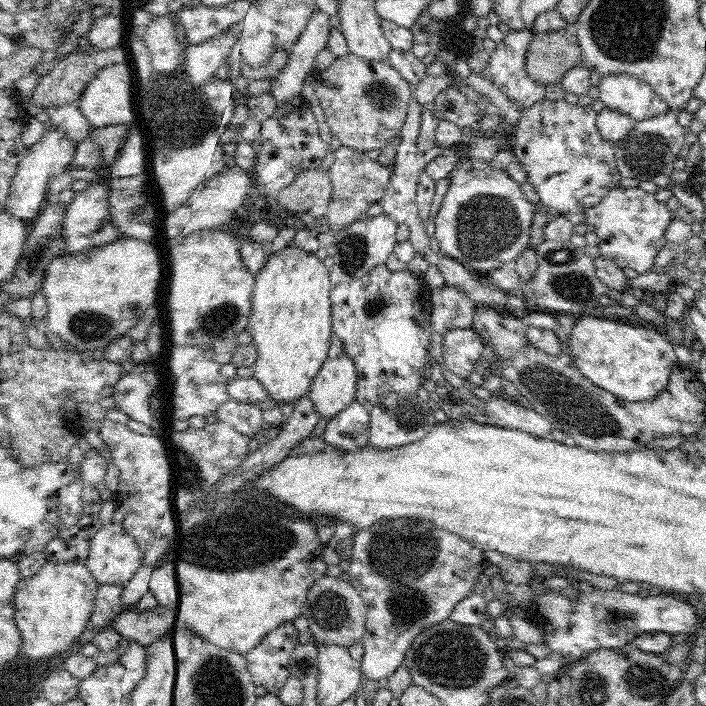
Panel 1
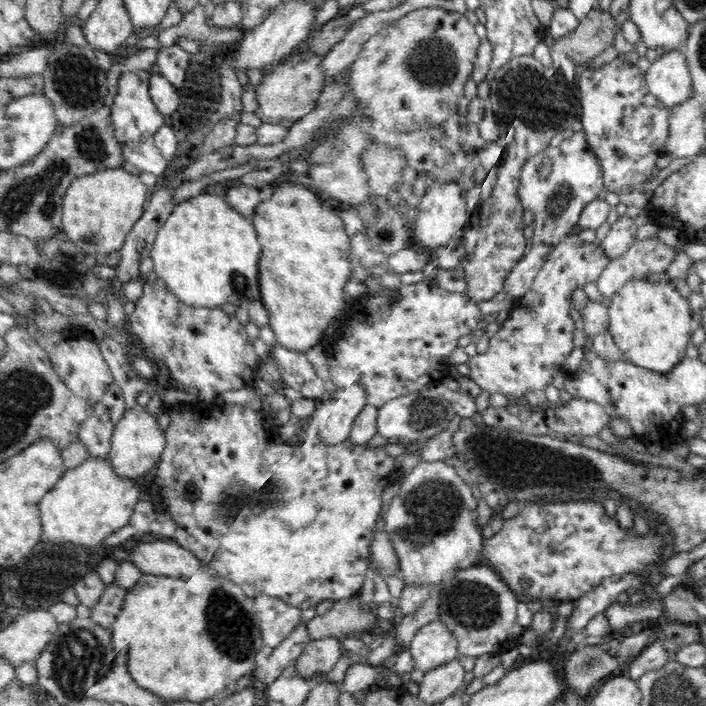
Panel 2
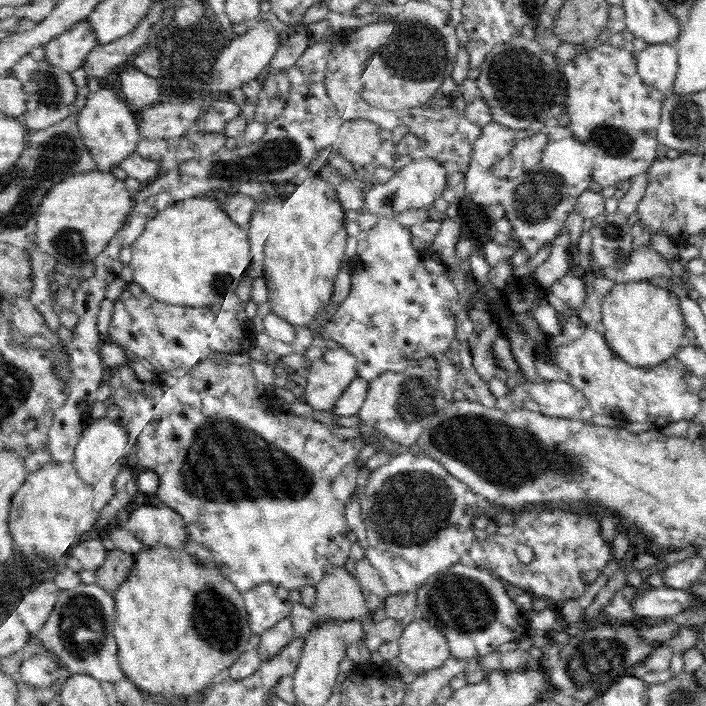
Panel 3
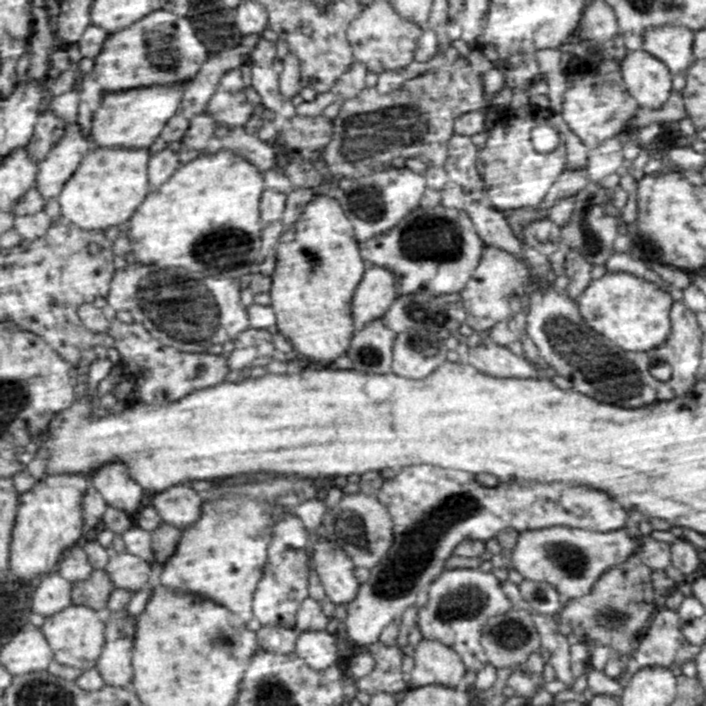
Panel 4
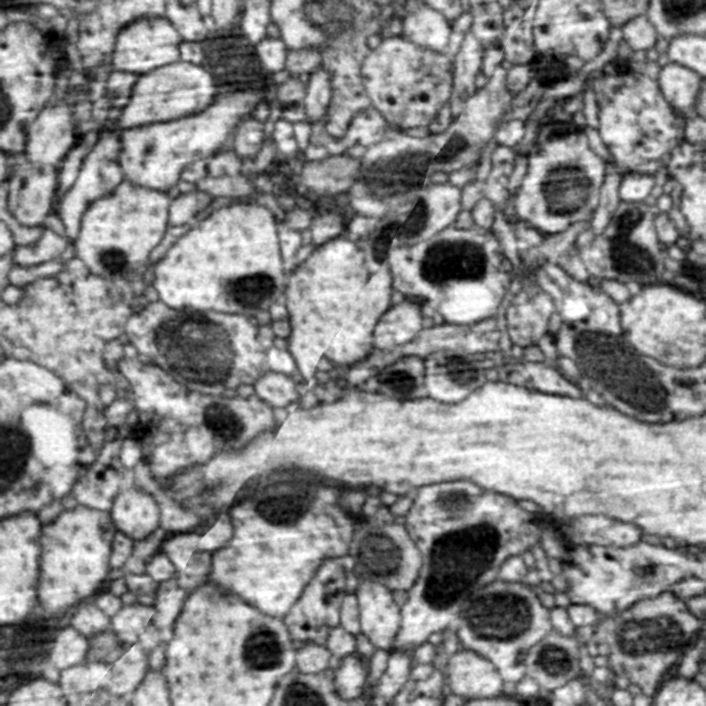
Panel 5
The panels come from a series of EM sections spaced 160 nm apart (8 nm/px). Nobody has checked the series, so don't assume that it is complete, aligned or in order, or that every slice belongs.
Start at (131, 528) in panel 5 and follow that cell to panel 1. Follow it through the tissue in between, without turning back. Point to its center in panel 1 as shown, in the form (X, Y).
(116, 558)

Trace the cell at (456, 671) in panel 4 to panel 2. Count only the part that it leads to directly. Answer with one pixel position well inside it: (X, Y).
(434, 647)

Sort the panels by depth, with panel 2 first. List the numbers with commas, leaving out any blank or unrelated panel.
2, 3, 1, 5, 4

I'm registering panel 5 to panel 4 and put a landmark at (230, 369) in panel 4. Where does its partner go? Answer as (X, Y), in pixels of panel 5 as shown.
(247, 415)

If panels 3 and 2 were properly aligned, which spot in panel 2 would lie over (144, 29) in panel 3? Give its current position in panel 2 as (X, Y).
(165, 30)

